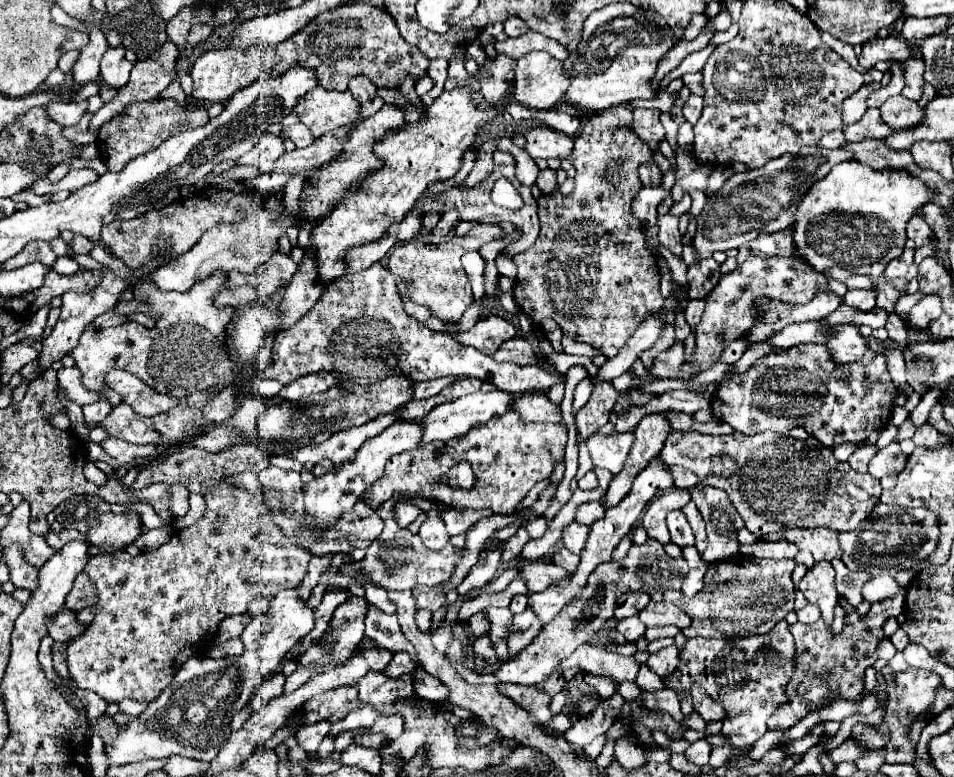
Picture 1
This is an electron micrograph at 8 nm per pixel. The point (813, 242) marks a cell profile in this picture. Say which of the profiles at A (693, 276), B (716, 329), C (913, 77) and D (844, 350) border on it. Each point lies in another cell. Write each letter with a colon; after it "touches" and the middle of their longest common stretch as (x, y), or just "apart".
A: apart
B: touches (808, 264)
C: apart
D: apart

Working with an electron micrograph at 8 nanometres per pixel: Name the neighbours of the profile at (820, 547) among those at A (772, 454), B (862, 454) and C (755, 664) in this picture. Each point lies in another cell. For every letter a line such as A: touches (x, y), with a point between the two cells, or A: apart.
A: touches (816, 527)
B: apart
C: apart

